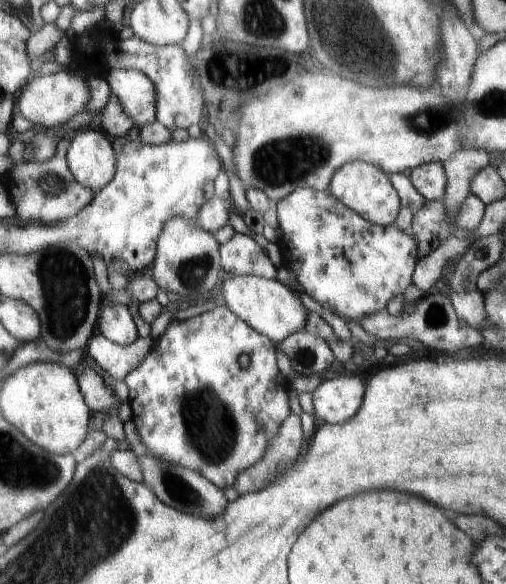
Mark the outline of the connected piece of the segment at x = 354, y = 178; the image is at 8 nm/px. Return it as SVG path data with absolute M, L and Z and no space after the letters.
M363 161L348 162L335 173L328 191L339 202L362 215L369 222L388 227L394 224L403 207L398 191L393 188L389 179L378 166L371 163Z

